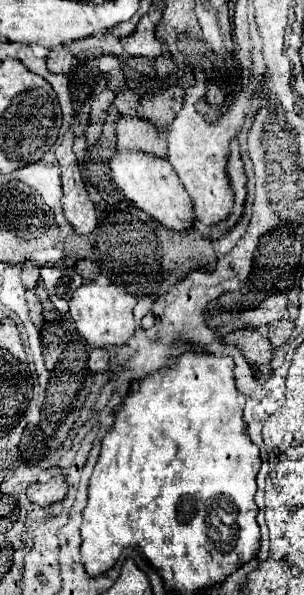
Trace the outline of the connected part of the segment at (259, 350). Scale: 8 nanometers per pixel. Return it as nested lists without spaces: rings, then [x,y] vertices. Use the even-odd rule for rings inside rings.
[[[236,330],[224,338],[224,344],[234,344],[242,350],[242,354],[246,354],[246,360],[254,368],[254,376],[260,382],[270,378],[270,360],[274,348],[258,330]]]

